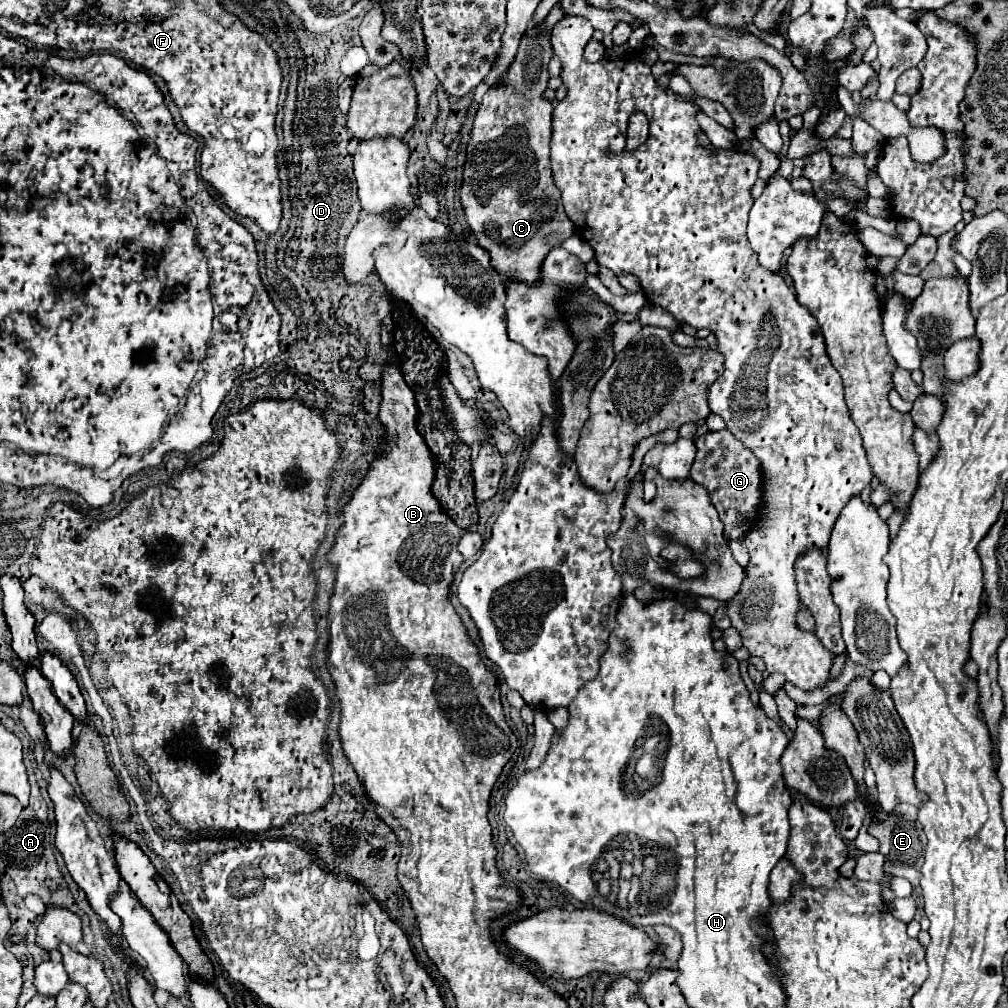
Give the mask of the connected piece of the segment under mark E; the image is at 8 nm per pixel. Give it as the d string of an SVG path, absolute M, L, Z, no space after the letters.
M901 803L899 807L895 807L895 811L891 815L883 817L881 821L871 821L867 833L877 837L881 843L879 853L885 855L885 871L891 875L897 875L897 877L905 877L913 887L917 887L919 879L921 879L919 869L923 863L923 851L927 845L923 827L919 827L919 821L917 821L917 807Z

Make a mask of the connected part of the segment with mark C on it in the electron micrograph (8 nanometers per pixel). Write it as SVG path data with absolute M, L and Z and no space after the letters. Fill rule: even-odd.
M545 23L531 25L523 33L515 63L507 69L507 75L503 75L503 83L497 83L485 93L473 123L471 141L467 145L461 203L467 223L477 235L477 243L491 253L491 265L499 271L503 283L505 279L519 279L533 285L539 279L541 261L547 257L547 251L559 247L567 237L575 233L575 225L567 219L563 211L561 191L555 187L549 163L553 105L543 95L551 77L547 69L549 59L553 57L549 37L551 29L547 29Z

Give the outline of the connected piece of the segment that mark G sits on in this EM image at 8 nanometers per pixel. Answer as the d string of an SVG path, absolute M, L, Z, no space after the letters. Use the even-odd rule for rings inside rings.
M729 429L707 431L697 437L695 445L697 457L691 467L691 479L709 491L711 503L725 525L725 537L741 541L743 535L747 535L747 527L753 527L755 519L759 519L763 503L763 469L759 469L759 459L755 459L755 455L747 451Z

